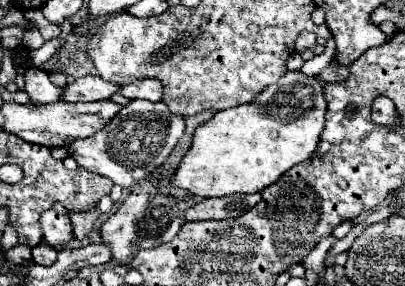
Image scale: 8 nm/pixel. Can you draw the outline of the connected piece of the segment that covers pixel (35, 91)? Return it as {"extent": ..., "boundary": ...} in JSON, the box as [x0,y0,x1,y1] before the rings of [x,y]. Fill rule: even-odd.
{"extent":[24,72,64,104],"boundary":[[[26,72],[24,92],[30,96],[32,104],[52,104],[64,94],[64,88],[52,84],[48,72]]]}

